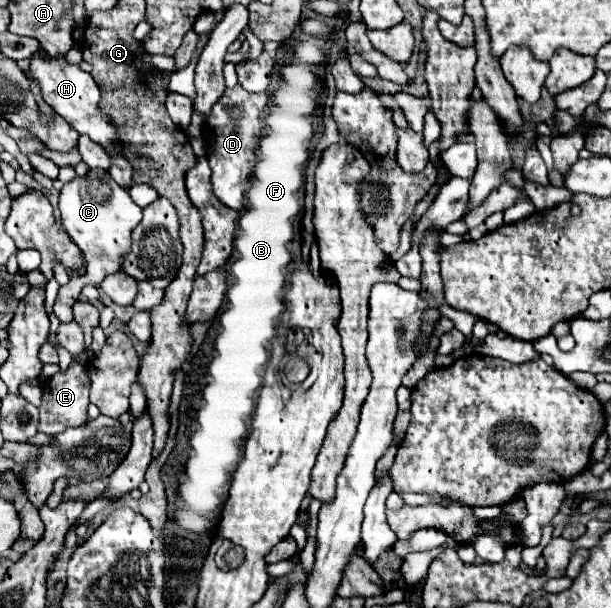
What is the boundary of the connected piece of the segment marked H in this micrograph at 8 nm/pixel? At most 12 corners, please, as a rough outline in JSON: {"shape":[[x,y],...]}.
{"shape":[[64,57],[30,59],[44,101],[112,157],[130,147],[100,109],[90,73]]}

